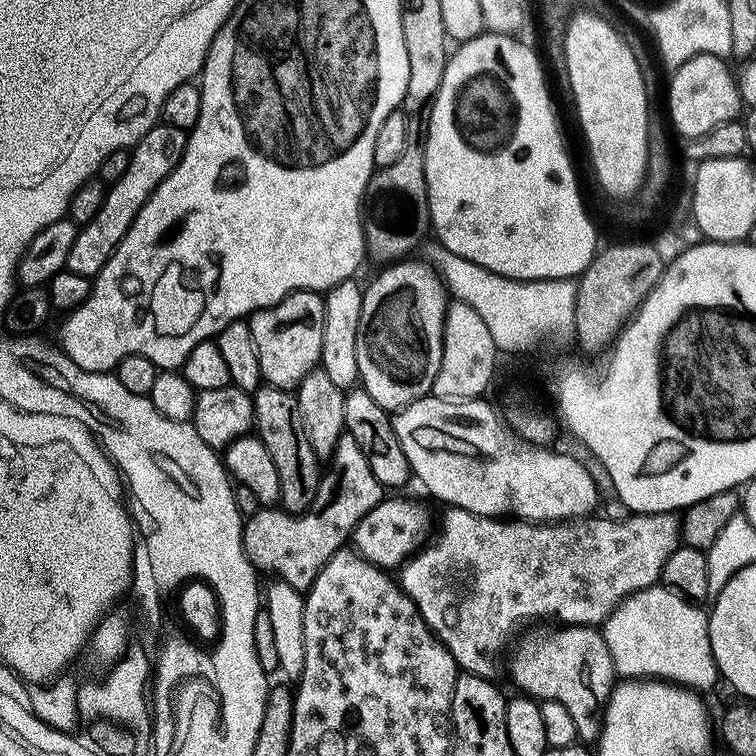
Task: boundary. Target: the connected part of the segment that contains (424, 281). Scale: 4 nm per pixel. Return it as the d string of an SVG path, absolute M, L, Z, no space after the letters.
M405 258L399 262L389 263L369 284L364 288L364 297L362 298L362 318L358 318L358 374L360 375L359 383L364 384L364 392L380 408L392 408L399 410L405 408L410 402L418 398L429 395L434 386L434 378L438 378L438 366L442 366L442 334L444 333L444 319L446 310L450 303L450 293L444 287L444 281L440 278L440 273L432 267L431 264L423 259Z

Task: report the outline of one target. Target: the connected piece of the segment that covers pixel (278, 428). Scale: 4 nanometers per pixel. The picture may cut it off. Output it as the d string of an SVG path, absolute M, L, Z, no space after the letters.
M264 384L253 393L252 397L255 406L253 423L256 434L266 446L274 466L277 467L280 506L292 515L305 514L315 505L314 500L320 488L322 464L309 442L297 395L289 389Z

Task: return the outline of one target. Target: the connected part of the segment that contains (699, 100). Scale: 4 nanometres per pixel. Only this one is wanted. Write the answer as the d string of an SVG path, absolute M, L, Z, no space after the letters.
M700 53L690 58L684 65L671 73L672 81L668 84L668 116L672 124L687 138L695 138L702 134L710 134L714 126L722 126L722 122L730 122L741 114L742 101L740 91L736 85L736 76L727 68L725 61L719 56L710 53Z

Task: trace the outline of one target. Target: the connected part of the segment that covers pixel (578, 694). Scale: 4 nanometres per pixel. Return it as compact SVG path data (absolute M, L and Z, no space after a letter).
M565 624L552 626L549 632L532 632L524 637L520 645L515 645L516 653L512 656L512 678L520 688L521 693L527 694L537 701L553 700L562 702L574 718L574 730L581 741L599 741L600 731L604 725L604 705L608 703L618 675L614 662L611 661L610 650L604 641L603 631L599 627L587 624Z

